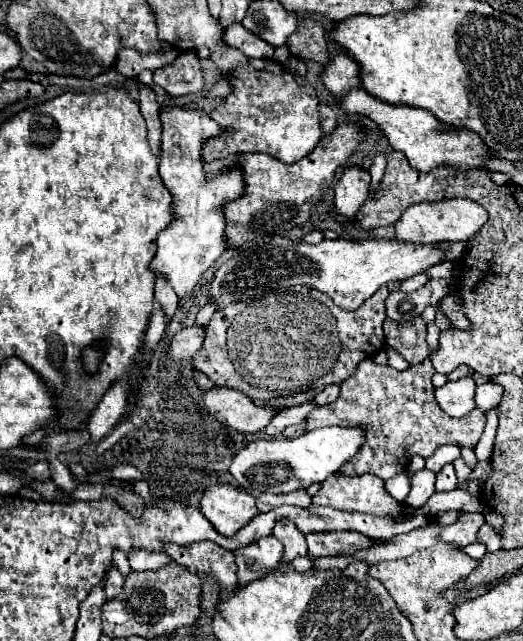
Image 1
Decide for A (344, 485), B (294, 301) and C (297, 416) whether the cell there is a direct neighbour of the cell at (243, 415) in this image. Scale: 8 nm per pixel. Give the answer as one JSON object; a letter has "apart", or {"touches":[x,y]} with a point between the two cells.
{"A":"apart","B":{"touches":[241,393]},"C":{"touches":[270,421]}}

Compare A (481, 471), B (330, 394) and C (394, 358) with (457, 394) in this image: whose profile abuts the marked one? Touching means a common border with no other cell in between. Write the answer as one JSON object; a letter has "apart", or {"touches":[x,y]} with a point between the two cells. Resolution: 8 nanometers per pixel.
{"A":"apart","B":"apart","C":"apart"}

